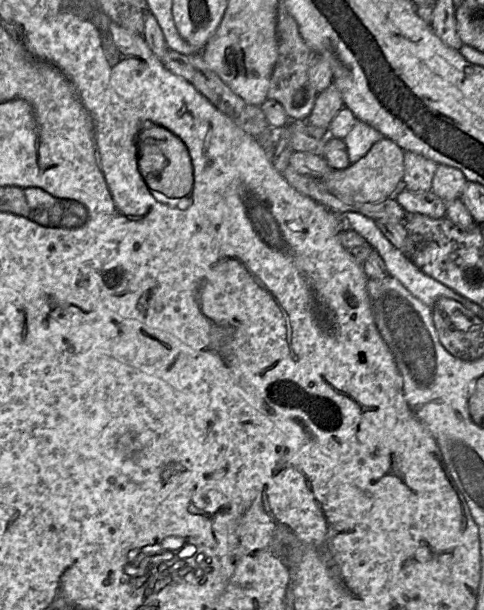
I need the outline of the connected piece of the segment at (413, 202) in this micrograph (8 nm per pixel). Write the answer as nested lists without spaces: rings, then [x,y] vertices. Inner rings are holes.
[[[403,181],[401,188],[396,192],[396,201],[406,211],[406,214],[419,213],[433,219],[440,219],[446,216],[447,203],[438,197],[432,190],[419,192],[410,191],[403,187]]]

